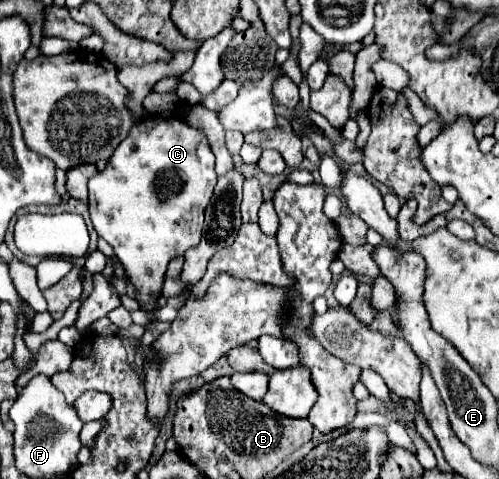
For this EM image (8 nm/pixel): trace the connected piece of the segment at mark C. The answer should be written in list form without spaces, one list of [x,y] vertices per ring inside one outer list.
[[[167,111],[167,113],[159,113],[159,115],[149,115],[145,117],[143,121],[139,121],[131,133],[119,143],[119,147],[115,149],[113,157],[109,159],[107,163],[107,169],[105,171],[99,171],[95,177],[89,179],[89,213],[91,213],[91,221],[93,221],[93,227],[95,231],[111,245],[114,254],[119,257],[119,261],[123,263],[123,269],[125,269],[125,275],[129,277],[129,281],[133,283],[135,287],[135,293],[137,293],[137,301],[141,305],[141,309],[145,311],[153,311],[155,309],[155,301],[159,299],[159,289],[161,289],[161,283],[163,283],[163,277],[165,277],[165,271],[167,271],[167,263],[173,259],[173,257],[181,257],[189,247],[197,245],[199,239],[201,239],[201,233],[203,233],[203,213],[205,213],[205,207],[213,195],[213,187],[217,183],[217,173],[215,173],[215,157],[211,153],[211,147],[205,139],[203,133],[199,133],[197,129],[191,129],[187,127],[185,123],[181,123],[175,113]]]

